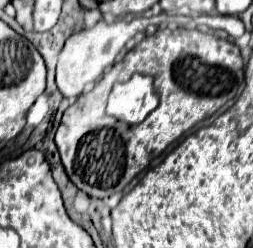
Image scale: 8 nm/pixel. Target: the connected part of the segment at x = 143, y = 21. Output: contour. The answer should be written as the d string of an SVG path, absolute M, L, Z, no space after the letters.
M134 17L132 21L124 21L124 19L118 19L114 23L106 23L104 19L98 21L92 29L84 29L80 33L74 33L62 53L60 53L60 59L58 59L58 67L56 67L56 83L58 83L58 89L64 97L80 97L84 87L90 85L90 83L96 83L98 77L104 73L106 67L114 65L118 53L124 49L126 41L132 39L136 33L144 33L148 25L154 25L158 23L158 17Z

